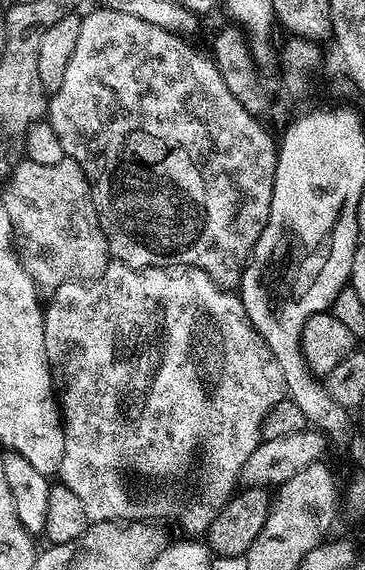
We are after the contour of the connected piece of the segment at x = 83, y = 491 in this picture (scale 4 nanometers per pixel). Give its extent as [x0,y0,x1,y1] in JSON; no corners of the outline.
[42,261,286,536]

